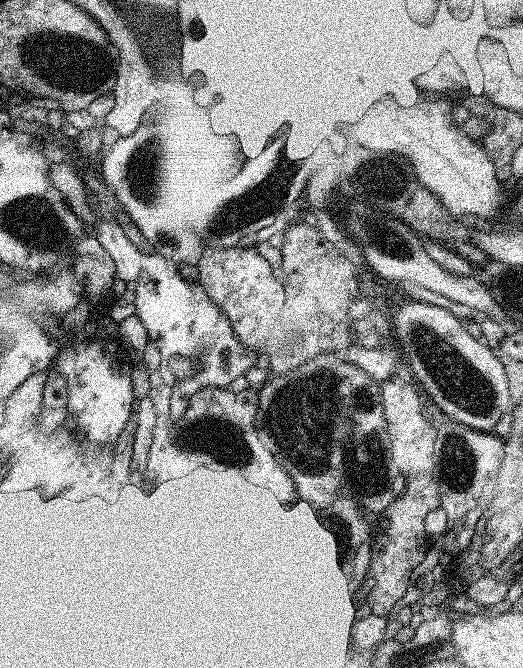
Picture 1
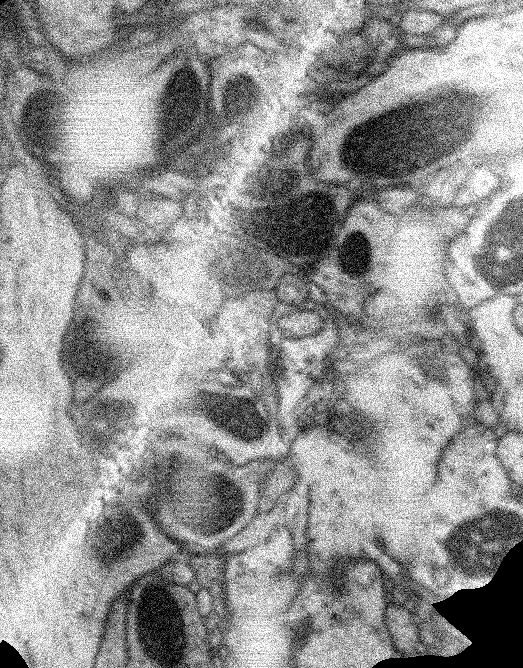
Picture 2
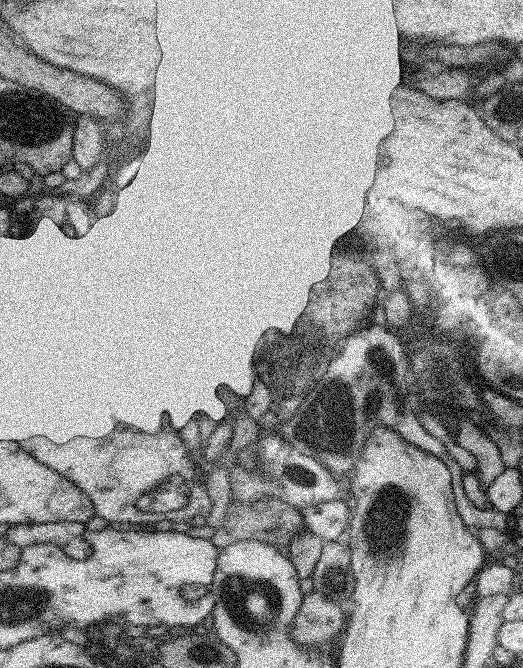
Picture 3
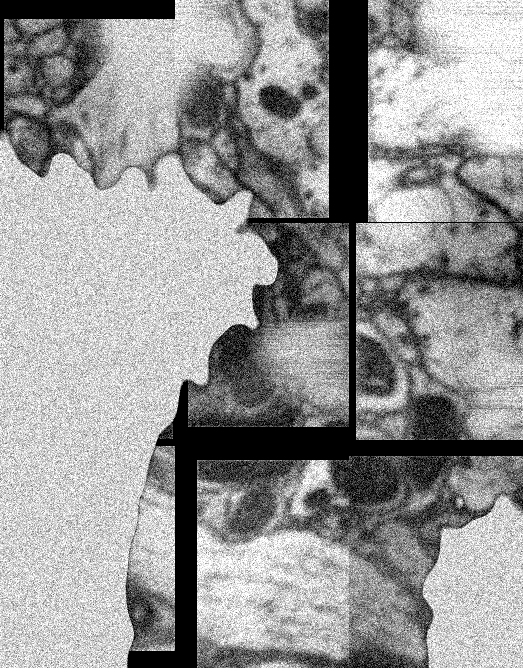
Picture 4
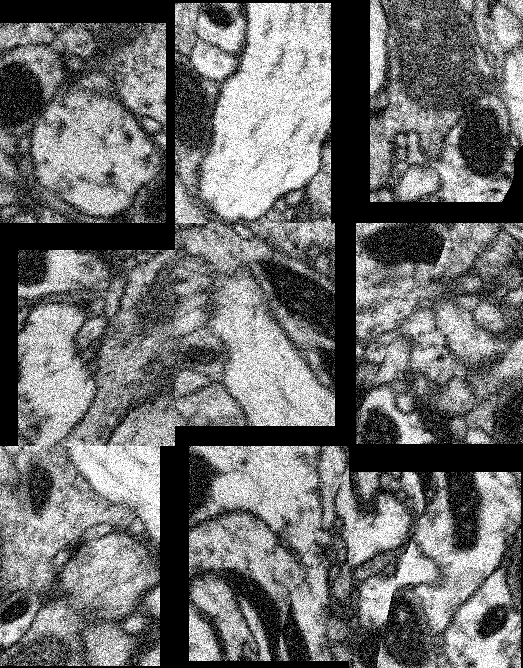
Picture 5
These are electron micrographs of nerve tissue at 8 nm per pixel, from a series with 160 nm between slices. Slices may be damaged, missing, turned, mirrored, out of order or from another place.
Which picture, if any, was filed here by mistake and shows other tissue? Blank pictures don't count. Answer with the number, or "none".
none

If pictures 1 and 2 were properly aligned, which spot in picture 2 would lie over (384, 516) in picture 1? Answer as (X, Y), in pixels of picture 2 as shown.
(324, 110)

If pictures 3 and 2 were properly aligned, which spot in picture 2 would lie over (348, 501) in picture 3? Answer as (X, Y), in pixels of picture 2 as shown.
(370, 193)

